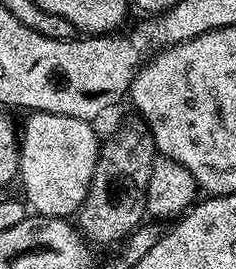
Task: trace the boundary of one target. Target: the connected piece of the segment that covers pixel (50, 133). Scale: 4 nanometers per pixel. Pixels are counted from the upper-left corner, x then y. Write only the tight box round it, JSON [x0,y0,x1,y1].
[20,112,100,219]

